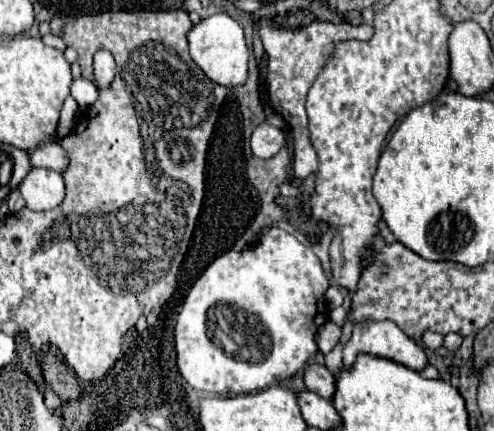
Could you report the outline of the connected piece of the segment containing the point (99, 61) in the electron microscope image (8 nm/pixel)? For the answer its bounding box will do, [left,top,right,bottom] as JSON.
[94,51,116,87]

